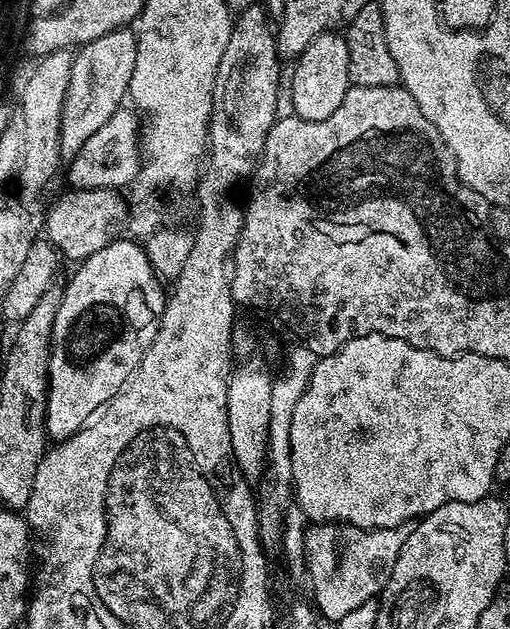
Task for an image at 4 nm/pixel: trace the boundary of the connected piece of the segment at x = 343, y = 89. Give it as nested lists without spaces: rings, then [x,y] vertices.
[[[339,31],[317,35],[317,39],[313,39],[313,43],[309,43],[309,47],[294,58],[293,65],[295,70],[289,74],[289,80],[292,83],[294,116],[302,121],[329,119],[329,115],[341,107],[341,99],[345,99],[347,90],[352,86],[346,36]]]

